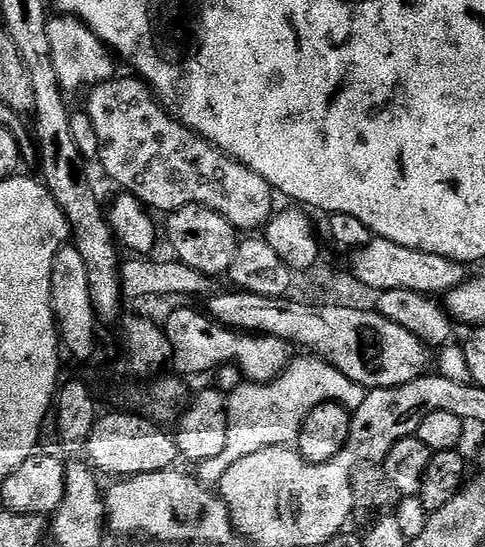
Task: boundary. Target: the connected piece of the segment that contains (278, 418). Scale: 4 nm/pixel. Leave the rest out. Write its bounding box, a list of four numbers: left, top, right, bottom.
[201,354,361,486]

